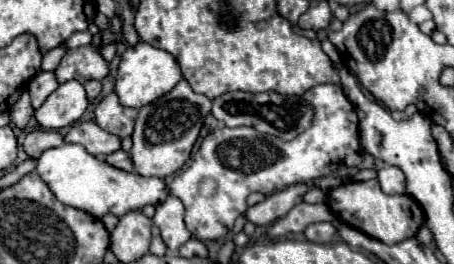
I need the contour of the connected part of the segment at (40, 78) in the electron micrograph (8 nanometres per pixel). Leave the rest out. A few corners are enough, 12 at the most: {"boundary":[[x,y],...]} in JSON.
{"boundary":[[37,72],[29,80],[33,108],[41,108],[57,88],[55,72]]}

